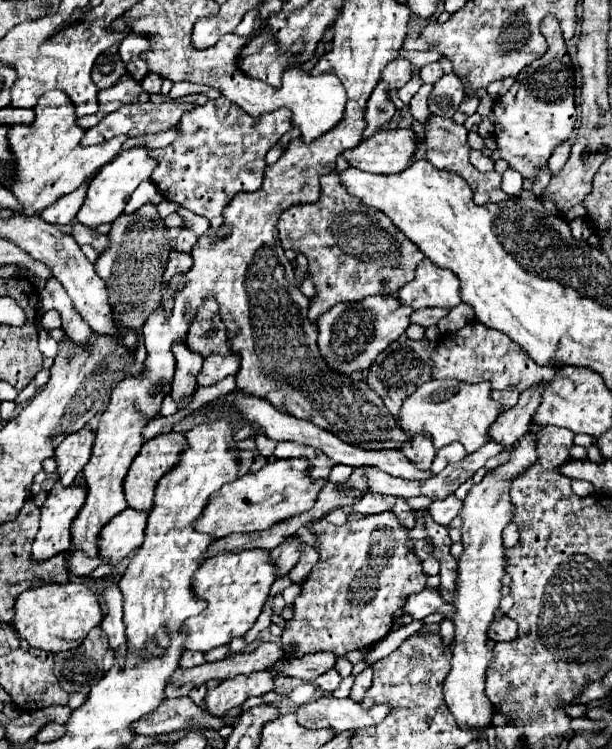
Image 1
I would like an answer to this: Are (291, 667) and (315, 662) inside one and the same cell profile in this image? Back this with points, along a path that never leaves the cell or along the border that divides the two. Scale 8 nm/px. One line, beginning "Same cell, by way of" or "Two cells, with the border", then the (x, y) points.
Same cell, by way of (303, 666)

